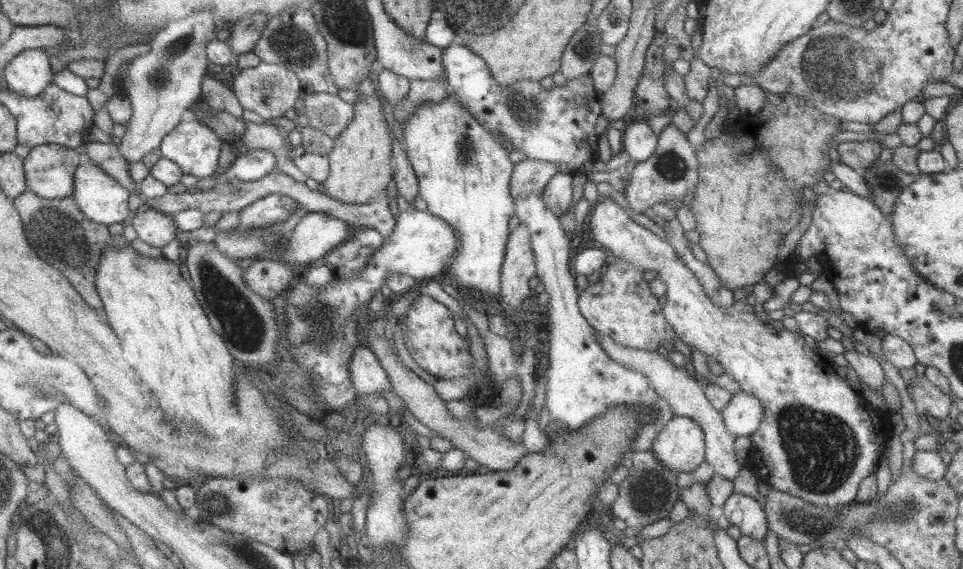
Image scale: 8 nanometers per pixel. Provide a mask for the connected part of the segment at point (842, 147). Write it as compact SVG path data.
M873 140L851 141L836 144L839 160L849 168L862 171L877 161L882 148Z

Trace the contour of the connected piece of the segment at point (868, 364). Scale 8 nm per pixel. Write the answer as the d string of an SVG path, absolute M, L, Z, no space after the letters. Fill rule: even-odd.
M852 349L844 350L843 356L848 362L848 365L853 368L859 382L865 385L866 388L873 390L873 392L881 393L885 377L881 366L871 354L862 354Z

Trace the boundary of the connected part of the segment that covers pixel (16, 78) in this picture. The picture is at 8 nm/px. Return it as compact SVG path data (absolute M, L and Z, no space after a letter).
M21 49L4 66L3 80L11 91L21 96L37 96L54 74L44 49Z

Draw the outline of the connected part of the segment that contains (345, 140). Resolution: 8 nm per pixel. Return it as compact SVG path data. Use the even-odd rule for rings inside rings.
M359 93L353 100L351 122L334 138L328 158L329 174L319 190L335 200L349 204L366 203L373 194L384 191L392 176L392 138L376 95Z

